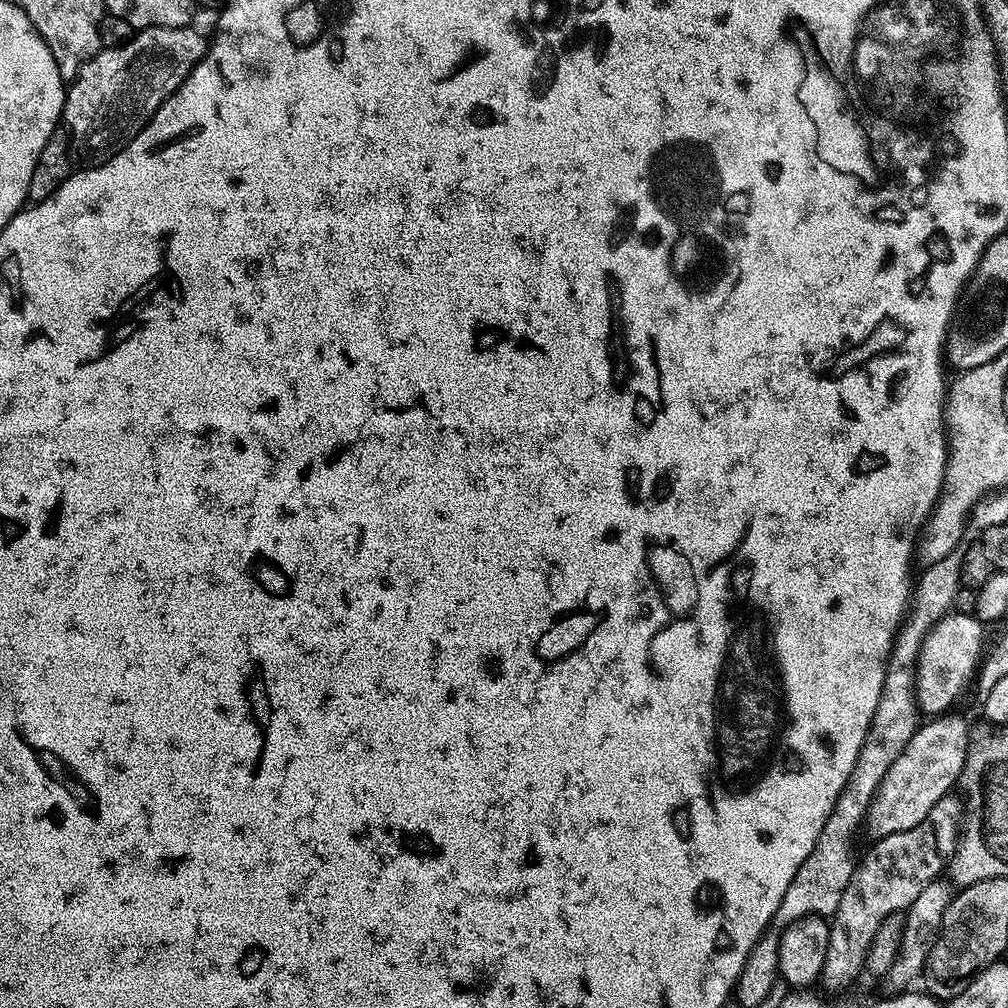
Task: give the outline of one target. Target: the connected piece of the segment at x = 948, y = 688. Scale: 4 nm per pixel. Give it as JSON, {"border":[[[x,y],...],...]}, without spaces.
{"border":[[[953,610],[940,619],[926,638],[916,674],[916,700],[925,717],[947,713],[967,688],[969,691],[986,652],[984,628],[975,614]]]}

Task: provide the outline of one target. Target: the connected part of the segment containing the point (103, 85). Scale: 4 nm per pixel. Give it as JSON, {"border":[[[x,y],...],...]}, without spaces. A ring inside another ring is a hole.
{"border":[[[141,28],[131,40],[117,48],[101,48],[78,70],[76,79],[67,85],[64,97],[63,127],[77,161],[88,166],[103,164],[118,154],[150,122],[162,102],[182,86],[206,51],[206,36],[187,28]]]}

